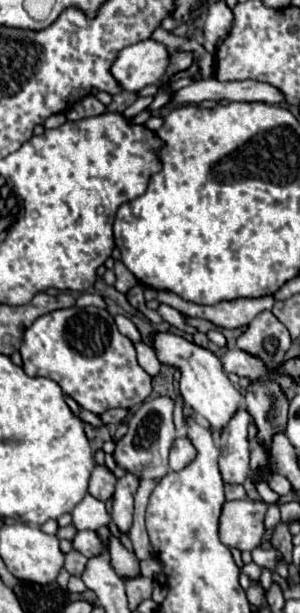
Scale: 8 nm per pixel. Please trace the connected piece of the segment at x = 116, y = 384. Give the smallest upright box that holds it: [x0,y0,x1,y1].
[21,307,151,415]

